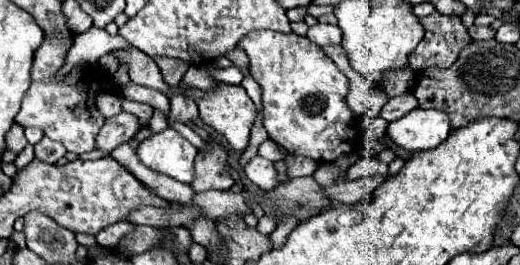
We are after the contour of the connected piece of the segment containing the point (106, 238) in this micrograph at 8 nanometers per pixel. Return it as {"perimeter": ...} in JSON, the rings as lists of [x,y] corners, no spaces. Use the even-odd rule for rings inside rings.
{"perimeter":[[[125,221],[115,223],[115,225],[111,225],[111,227],[105,227],[103,231],[97,233],[97,243],[99,243],[99,245],[107,245],[107,247],[113,249],[113,247],[119,243],[119,239],[121,239],[129,229],[131,229],[131,225],[125,223]]]}

